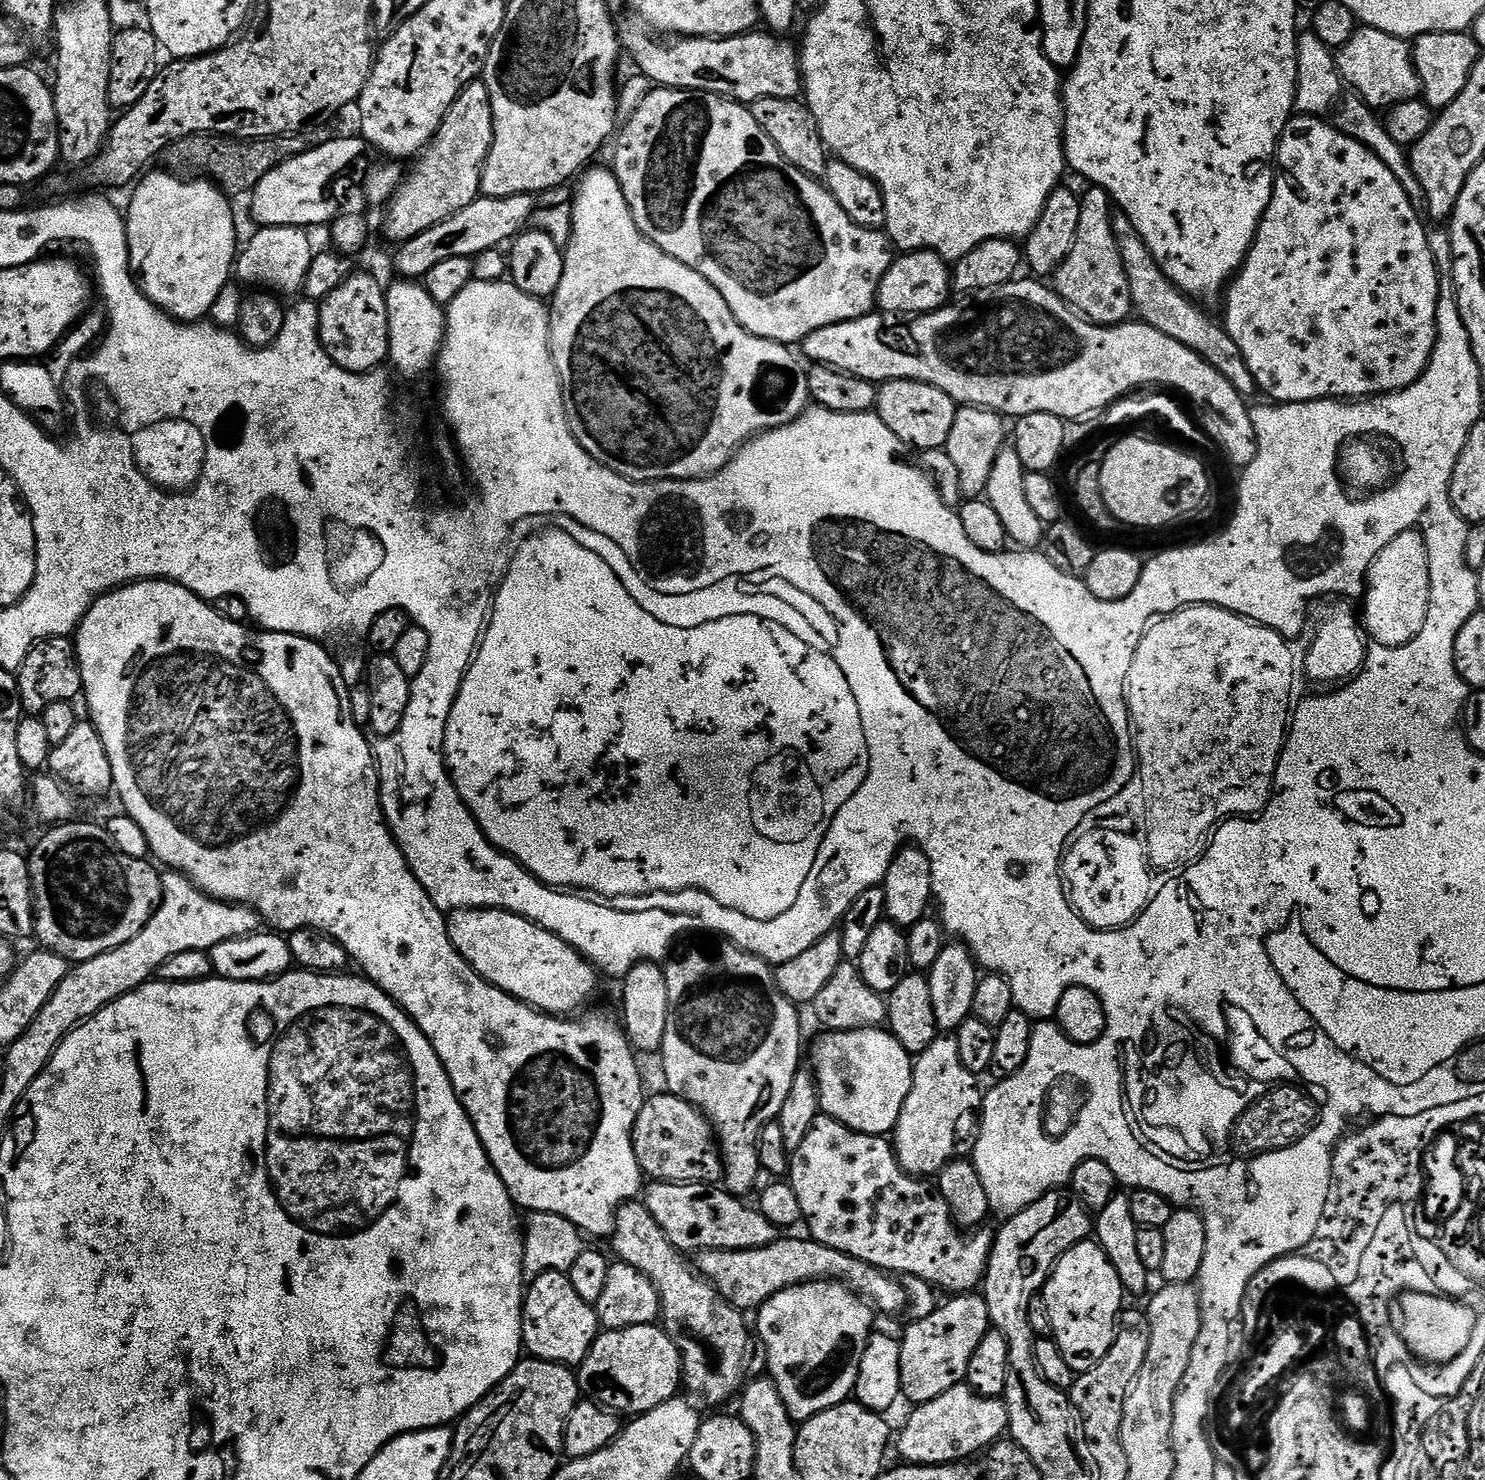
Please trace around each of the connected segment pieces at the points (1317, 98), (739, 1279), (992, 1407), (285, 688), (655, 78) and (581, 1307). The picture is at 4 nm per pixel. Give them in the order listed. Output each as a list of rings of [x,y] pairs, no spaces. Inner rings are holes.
[[[1301,31],[1296,38],[1296,65],[1298,74],[1296,75],[1295,111],[1305,116],[1317,116],[1319,120],[1325,120],[1342,134],[1362,142],[1362,146],[1369,148],[1378,158],[1382,158],[1382,162],[1386,162],[1386,166],[1390,166],[1390,174],[1398,178],[1414,210],[1421,214],[1427,213],[1426,194],[1418,178],[1414,178],[1409,153],[1402,146],[1398,146],[1394,138],[1390,138],[1383,119],[1344,83],[1336,65],[1333,49],[1328,48],[1326,42],[1322,42],[1322,38],[1318,38],[1315,32]]]
[[[777,1238],[772,1244],[750,1250],[706,1250],[695,1253],[694,1267],[714,1285],[722,1298],[726,1298],[728,1304],[741,1310],[759,1309],[761,1304],[774,1298],[774,1294],[796,1284],[809,1284],[811,1280],[839,1280],[861,1300],[871,1304],[877,1313],[885,1312],[888,1316],[898,1315],[908,1304],[908,1292],[899,1284],[899,1279],[811,1238]]]
[[[965,1382],[938,1394],[925,1404],[911,1409],[908,1421],[894,1448],[900,1451],[904,1464],[954,1464],[967,1461],[992,1447],[1008,1432],[1008,1408],[1003,1399],[983,1396]]]
[[[137,580],[96,597],[74,633],[76,659],[80,661],[80,677],[84,683],[82,696],[88,699],[87,715],[102,738],[102,746],[106,746],[114,792],[124,803],[123,811],[142,826],[149,853],[153,857],[156,855],[155,859],[161,865],[168,864],[164,866],[188,877],[207,896],[225,900],[228,904],[245,904],[260,915],[269,929],[280,934],[312,928],[315,932],[333,936],[348,951],[349,957],[360,963],[359,971],[377,984],[419,1026],[430,1046],[434,1046],[434,1054],[438,1054],[456,1096],[486,1150],[488,1161],[502,1178],[517,1209],[558,1214],[589,1237],[611,1237],[616,1212],[625,1200],[635,1200],[642,1192],[642,1173],[634,1154],[632,1131],[644,1105],[646,1091],[640,1068],[636,1065],[637,1053],[624,1035],[623,1027],[617,1021],[615,1024],[604,1012],[585,1011],[579,1018],[537,1012],[509,992],[494,987],[466,963],[450,942],[445,913],[440,913],[436,905],[439,903],[426,894],[418,878],[414,878],[398,842],[388,829],[380,801],[380,772],[376,769],[374,748],[364,737],[365,729],[356,724],[350,714],[350,685],[344,680],[338,660],[336,664],[335,658],[320,645],[323,643],[315,639],[248,627],[247,623],[239,624],[226,618],[209,601],[195,596],[186,590],[186,586],[173,580]]]
[[[627,14],[628,16],[619,17],[617,26],[616,26],[616,35],[620,37],[620,47],[625,53],[628,52],[632,55],[632,60],[637,64],[639,75],[644,76],[647,80],[652,81],[653,85],[662,87],[662,88],[681,88],[682,90],[690,90],[691,92],[713,92],[719,96],[724,96],[727,100],[736,100],[738,103],[750,106],[756,100],[761,100],[762,98],[782,98],[783,100],[795,100],[801,95],[802,92],[802,77],[800,74],[800,49],[794,43],[791,44],[790,41],[784,40],[788,38],[781,38],[779,35],[773,34],[771,31],[763,30],[753,30],[751,32],[744,33],[743,36],[686,36],[683,38],[672,38],[669,39],[669,44],[667,44],[667,39],[661,38],[659,35],[653,34],[648,25],[640,19],[639,16],[635,14]]]
[[[547,1272],[527,1285],[524,1298],[524,1348],[529,1357],[555,1364],[579,1366],[600,1335],[593,1305],[582,1302],[567,1272]]]

